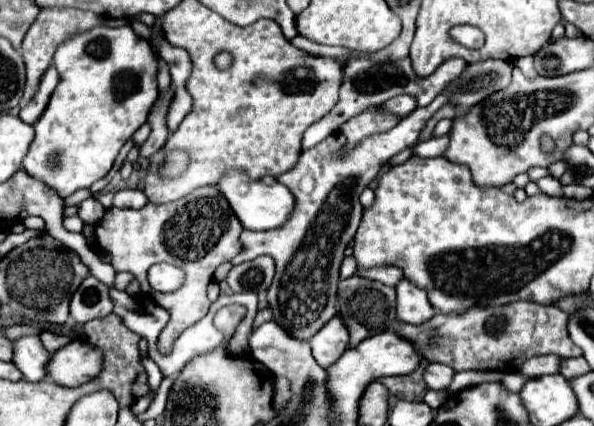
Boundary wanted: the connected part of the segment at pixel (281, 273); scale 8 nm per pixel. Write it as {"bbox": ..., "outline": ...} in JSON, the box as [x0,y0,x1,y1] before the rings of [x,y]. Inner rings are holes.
{"bbox":[231,95,447,341],"outline":[[[437,95],[431,105],[417,107],[389,131],[365,137],[345,155],[339,155],[339,151],[343,151],[347,145],[345,135],[333,133],[319,145],[305,149],[299,157],[299,163],[291,171],[277,177],[277,181],[293,191],[295,197],[295,209],[289,221],[269,231],[243,229],[239,237],[241,251],[233,257],[231,263],[239,265],[259,255],[273,257],[275,277],[267,289],[267,301],[273,313],[273,321],[281,325],[291,337],[309,341],[329,319],[335,317],[339,265],[343,261],[345,247],[349,241],[353,241],[363,213],[359,195],[369,185],[369,181],[375,179],[377,171],[389,157],[419,141],[427,121],[445,103],[447,95]]]}

